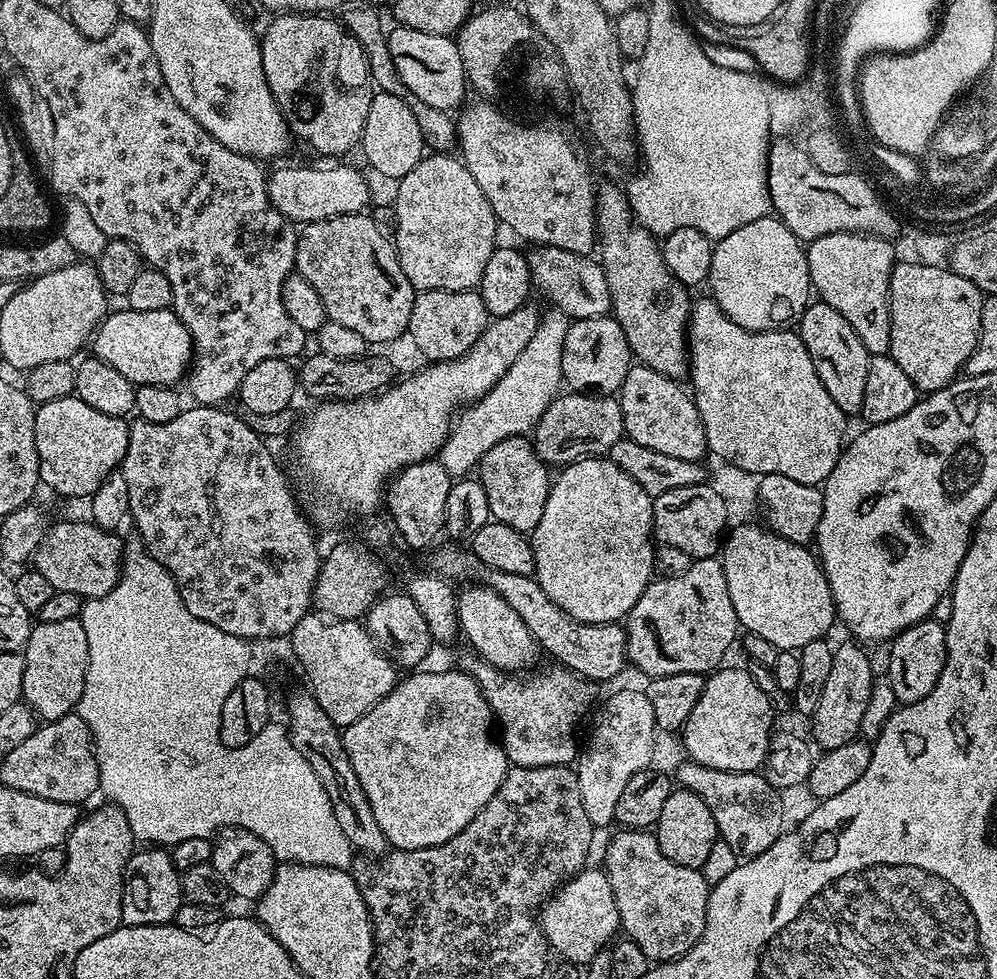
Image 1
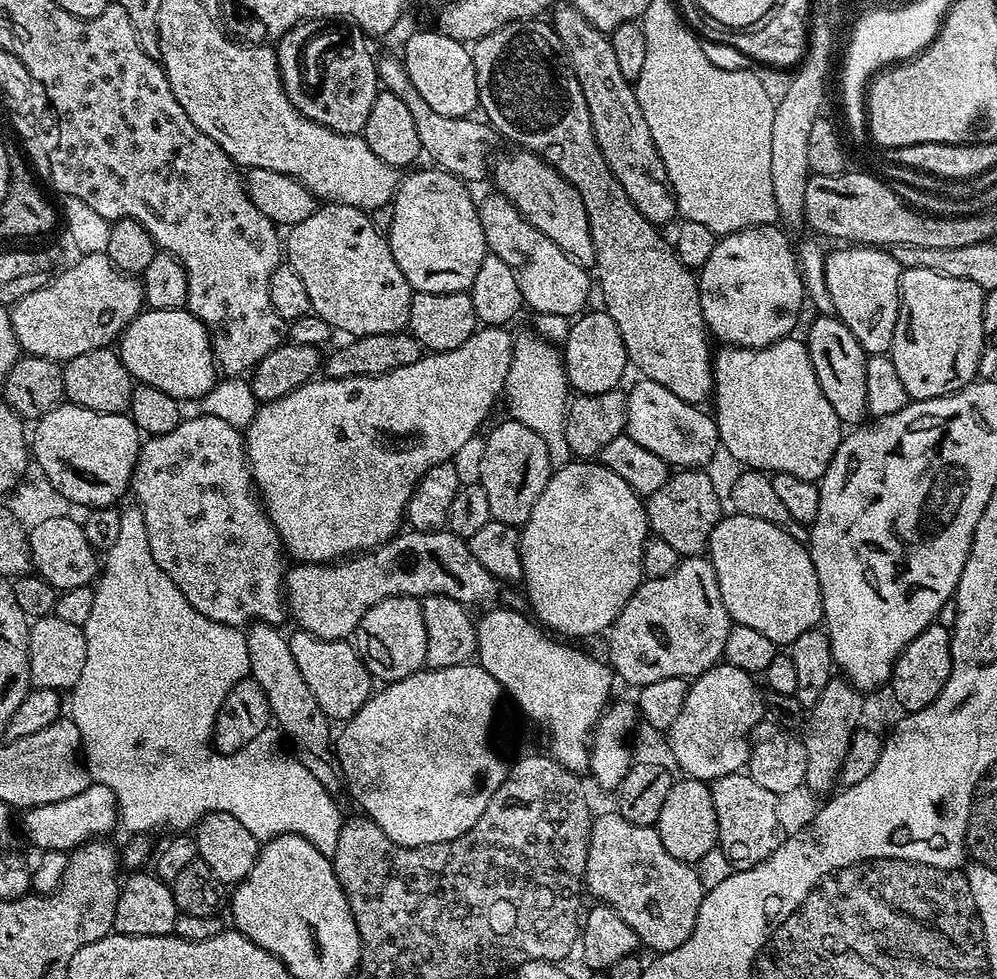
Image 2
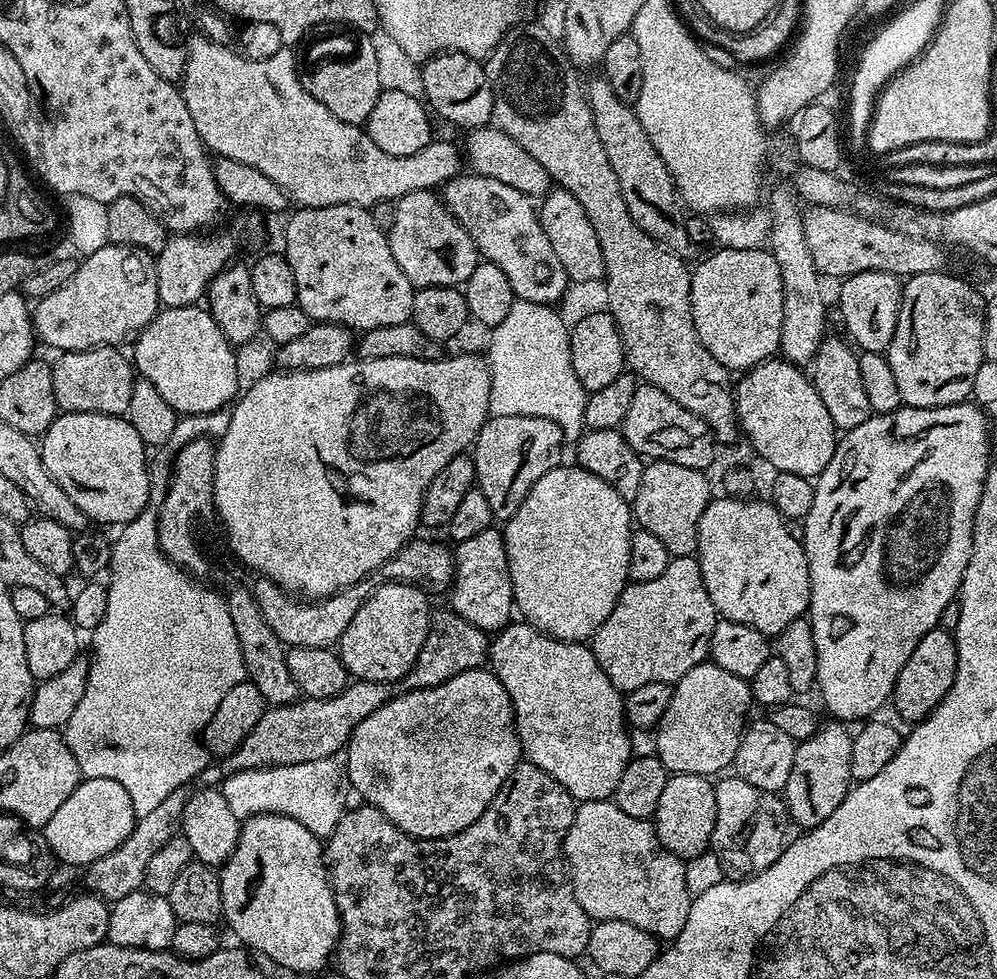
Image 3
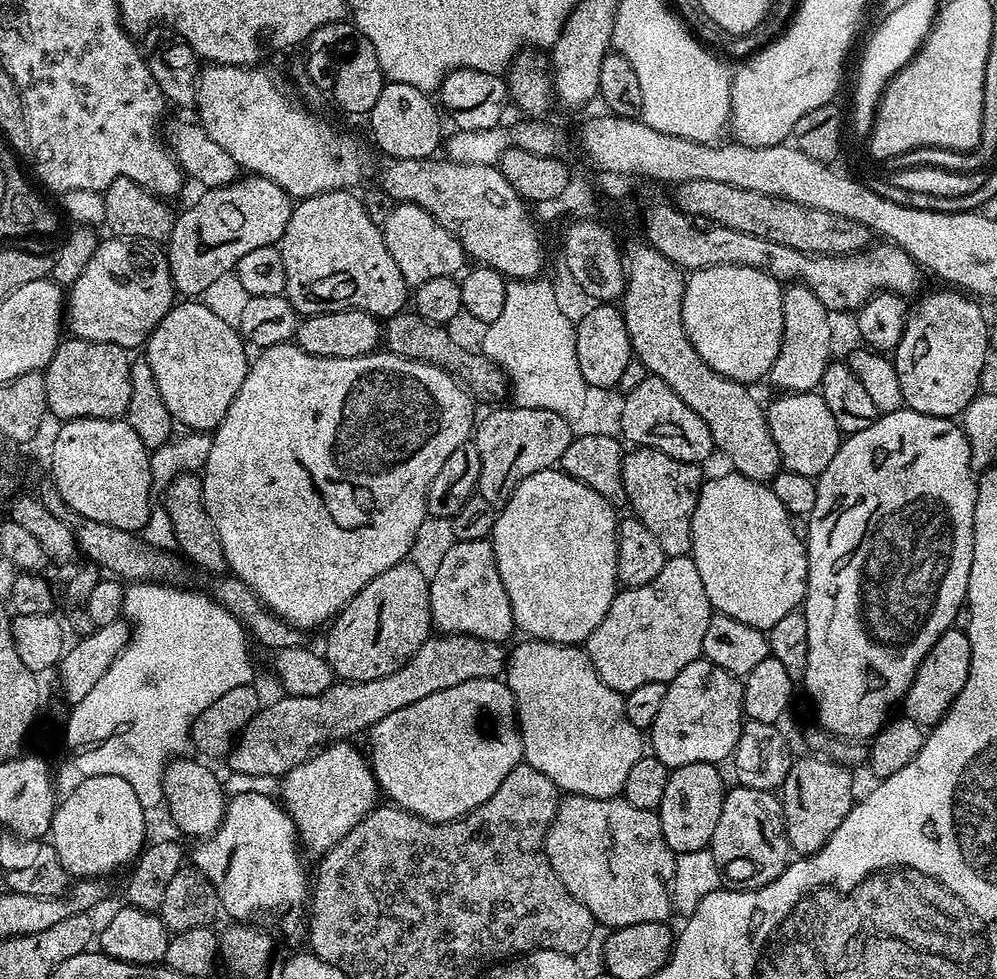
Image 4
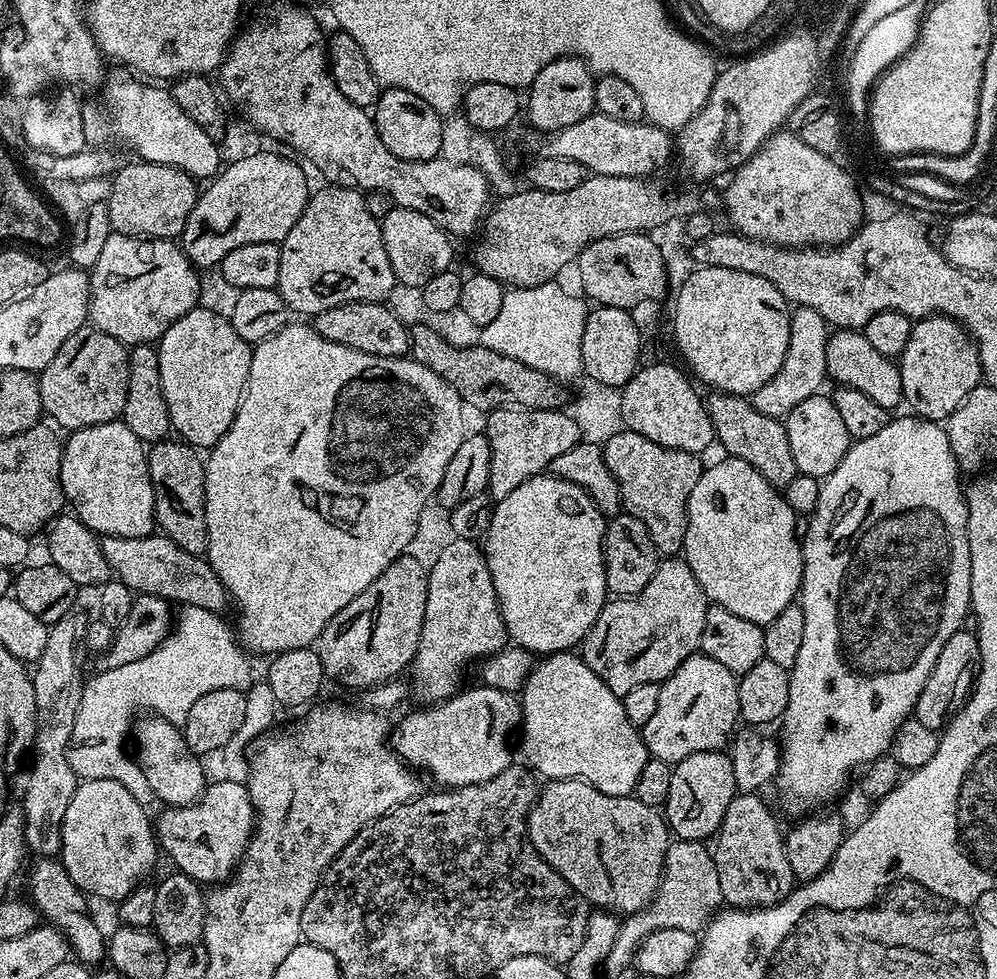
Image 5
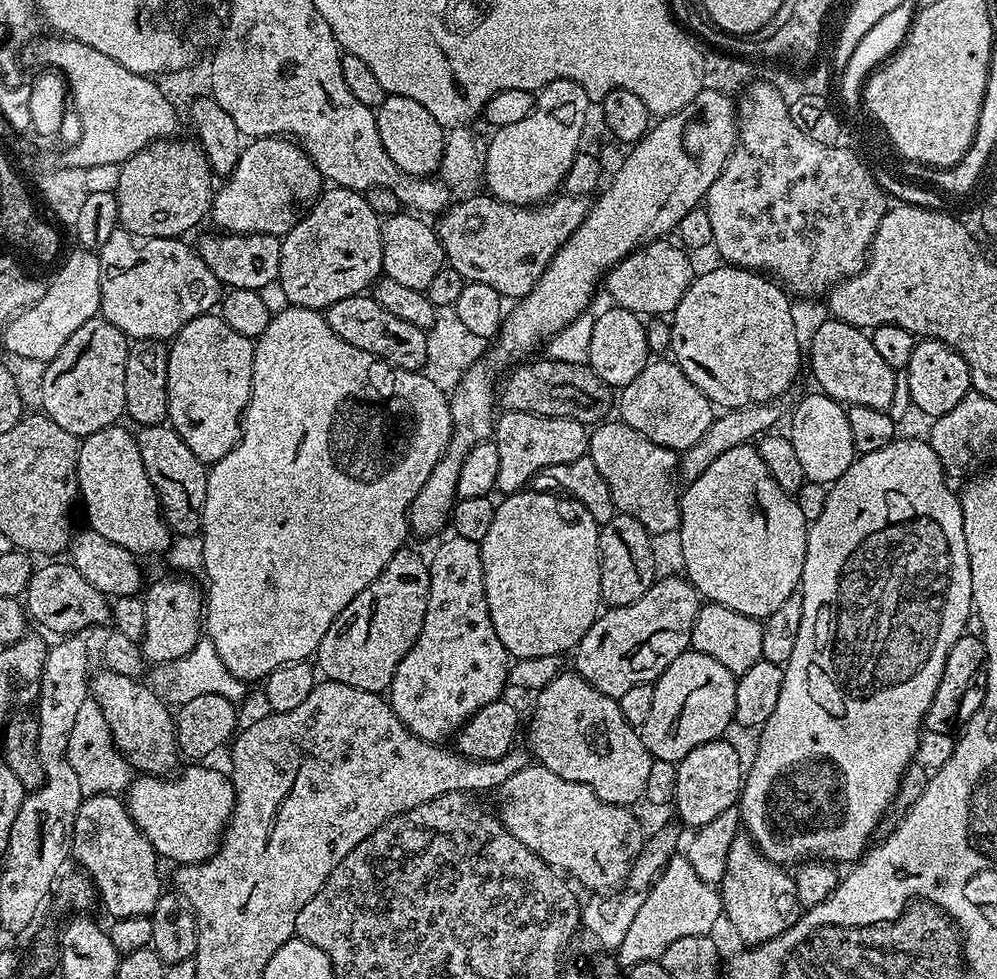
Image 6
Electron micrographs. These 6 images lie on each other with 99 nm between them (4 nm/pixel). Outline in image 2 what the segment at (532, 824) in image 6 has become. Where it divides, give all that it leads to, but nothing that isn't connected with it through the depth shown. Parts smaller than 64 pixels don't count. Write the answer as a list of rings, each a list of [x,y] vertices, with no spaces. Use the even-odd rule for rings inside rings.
[[[615,810],[592,821],[584,886],[587,895],[597,896],[599,903],[613,908],[635,930],[641,945],[653,948],[656,954],[674,950],[690,938],[705,894],[695,867],[674,858],[662,846],[655,827],[634,826]]]

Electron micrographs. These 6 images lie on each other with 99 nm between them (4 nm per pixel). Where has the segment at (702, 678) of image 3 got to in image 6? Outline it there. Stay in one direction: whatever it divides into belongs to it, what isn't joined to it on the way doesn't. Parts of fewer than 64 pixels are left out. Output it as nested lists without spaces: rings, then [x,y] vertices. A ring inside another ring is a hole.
[[[687,651],[682,653],[652,684],[654,690],[654,703],[646,722],[638,731],[640,737],[644,739],[644,744],[648,748],[649,754],[657,760],[670,760],[678,762],[690,754],[698,746],[702,746],[711,740],[719,740],[725,735],[724,732],[734,720],[734,694],[736,693],[737,677],[733,676],[722,662],[714,662],[714,658],[709,658],[701,652]]]

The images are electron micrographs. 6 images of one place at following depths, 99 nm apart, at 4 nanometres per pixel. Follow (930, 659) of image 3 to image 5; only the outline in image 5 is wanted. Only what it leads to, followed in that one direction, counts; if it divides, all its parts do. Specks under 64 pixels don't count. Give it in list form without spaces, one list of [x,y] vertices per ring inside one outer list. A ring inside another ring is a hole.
[[[975,631],[956,632],[950,638],[950,642],[942,646],[942,654],[938,654],[938,662],[934,662],[934,670],[930,670],[930,678],[926,678],[926,686],[922,686],[922,694],[918,694],[918,702],[914,709],[915,720],[922,722],[922,726],[926,726],[934,733],[947,728],[948,723],[959,714],[972,694],[979,662],[980,643]]]

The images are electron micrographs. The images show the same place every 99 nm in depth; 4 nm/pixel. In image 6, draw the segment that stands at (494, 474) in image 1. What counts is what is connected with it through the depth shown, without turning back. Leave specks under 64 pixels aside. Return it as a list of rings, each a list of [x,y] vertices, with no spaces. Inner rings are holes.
[[[501,411],[494,420],[494,443],[498,450],[495,491],[500,494],[519,492],[534,474],[546,470],[546,466],[562,466],[562,462],[574,462],[588,455],[589,435],[586,425],[570,418]]]

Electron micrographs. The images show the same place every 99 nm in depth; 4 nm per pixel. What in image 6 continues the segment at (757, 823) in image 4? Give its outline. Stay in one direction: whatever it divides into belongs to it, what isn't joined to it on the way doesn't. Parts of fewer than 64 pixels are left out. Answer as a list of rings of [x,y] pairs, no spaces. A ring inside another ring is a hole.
[[[737,834],[727,854],[726,870],[718,891],[725,919],[746,946],[755,946],[780,936],[800,917],[795,879],[781,865],[770,862],[751,839]]]

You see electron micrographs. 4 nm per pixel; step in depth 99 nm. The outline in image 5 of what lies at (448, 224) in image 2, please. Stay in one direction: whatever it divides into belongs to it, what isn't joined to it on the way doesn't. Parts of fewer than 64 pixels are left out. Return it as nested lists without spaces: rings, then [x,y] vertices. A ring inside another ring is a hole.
[[[393,206],[390,214],[380,221],[382,242],[386,246],[386,258],[390,258],[390,266],[394,266],[397,285],[419,290],[434,278],[434,274],[442,274],[453,267],[453,237],[439,228],[426,214],[418,214],[418,210],[406,210]]]

